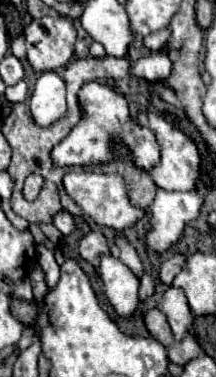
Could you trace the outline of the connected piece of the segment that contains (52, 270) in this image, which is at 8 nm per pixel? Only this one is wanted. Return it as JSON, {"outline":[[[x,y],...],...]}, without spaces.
{"outline":[[[40,244],[40,246],[38,246],[38,256],[42,258],[42,264],[40,264],[40,266],[42,266],[46,278],[50,278],[48,290],[54,290],[56,284],[58,284],[58,278],[60,278],[60,268],[58,268],[58,264],[56,264],[56,260],[54,260],[54,254],[52,254],[44,244]]]}

